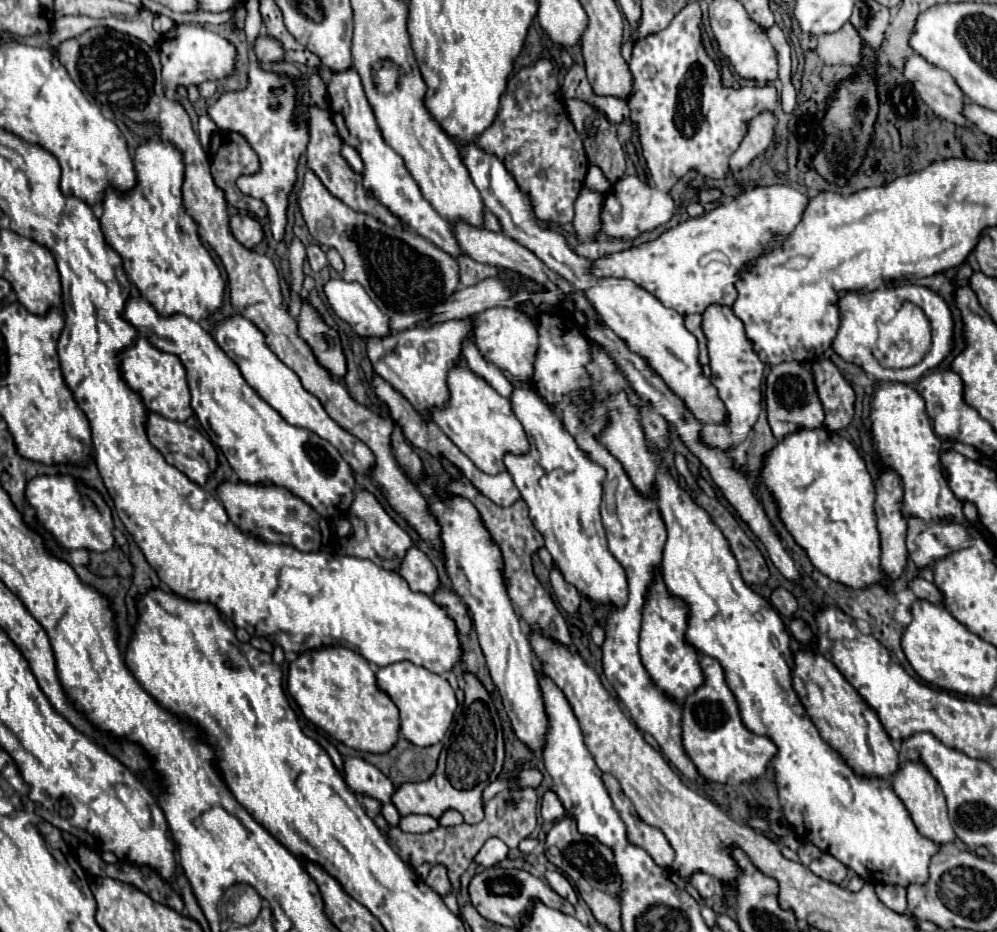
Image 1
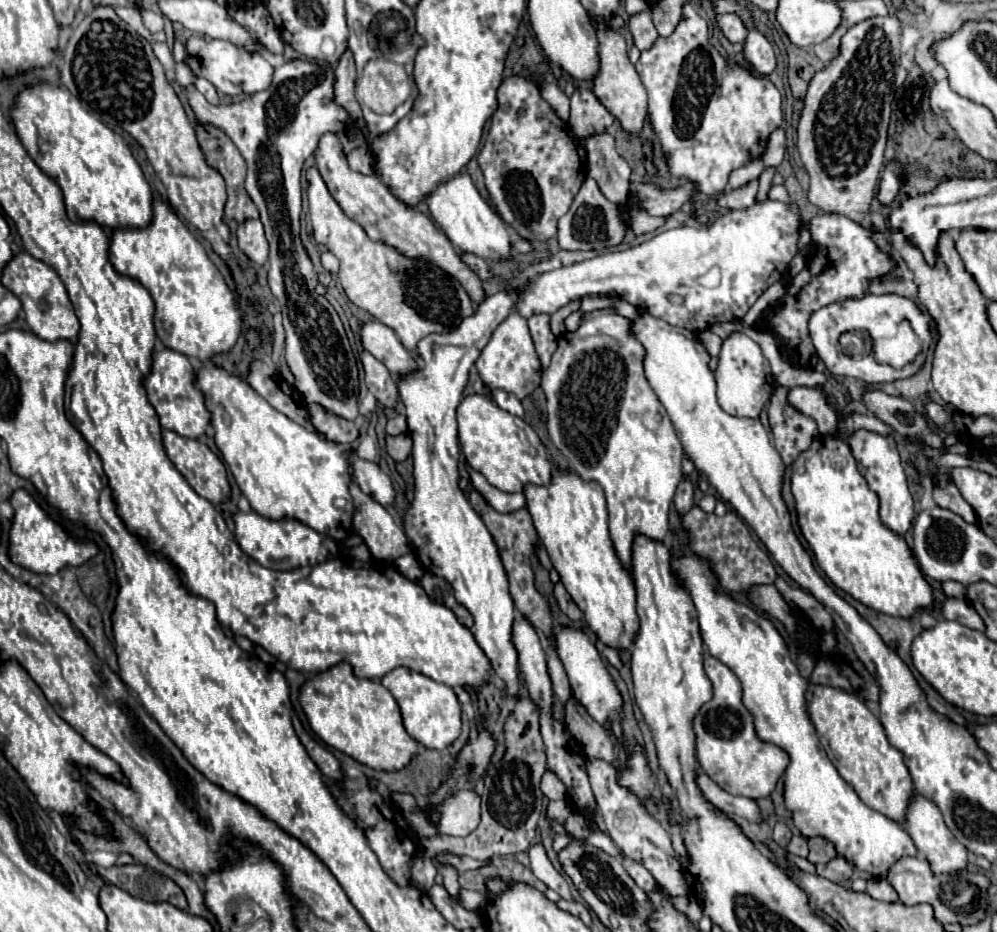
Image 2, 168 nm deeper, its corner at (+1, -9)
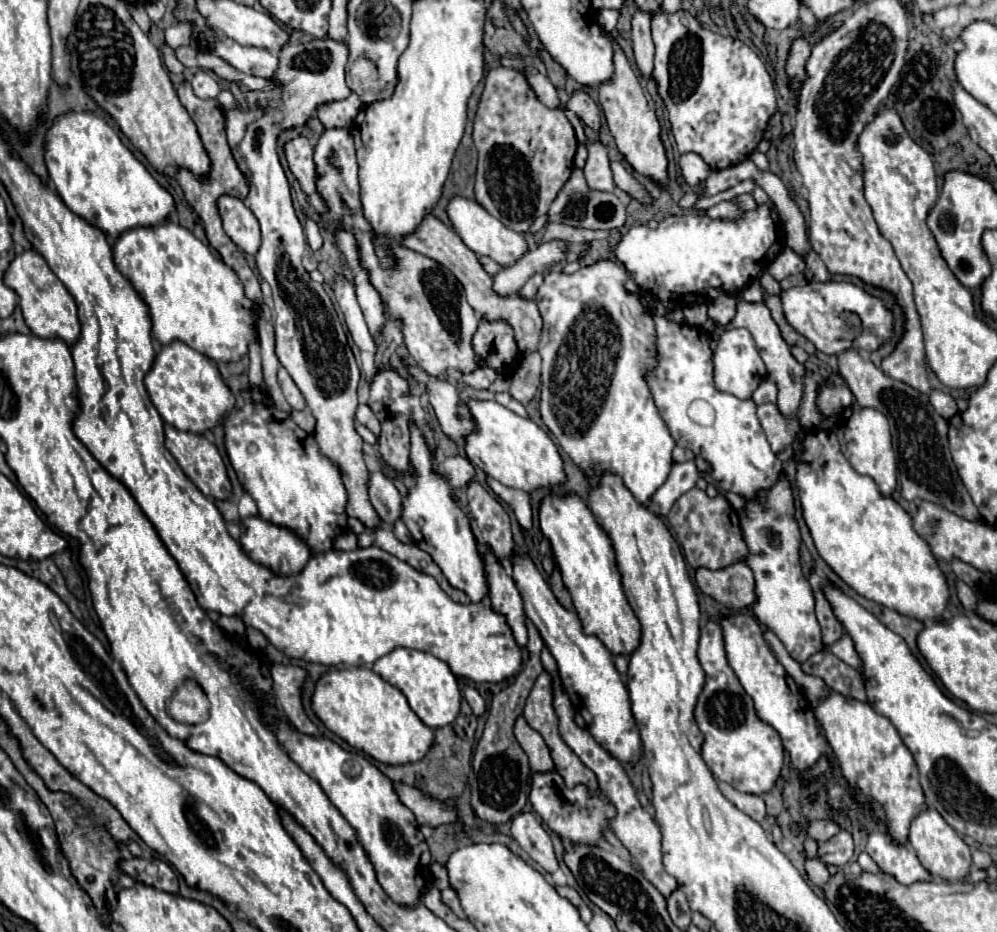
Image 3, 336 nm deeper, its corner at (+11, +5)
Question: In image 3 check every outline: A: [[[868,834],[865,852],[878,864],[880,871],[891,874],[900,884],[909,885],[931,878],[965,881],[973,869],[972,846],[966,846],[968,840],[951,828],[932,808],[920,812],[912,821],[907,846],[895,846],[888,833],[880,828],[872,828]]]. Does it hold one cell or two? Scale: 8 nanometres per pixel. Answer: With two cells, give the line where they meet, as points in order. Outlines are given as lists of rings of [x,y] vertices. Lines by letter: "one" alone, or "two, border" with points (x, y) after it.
A: two, border (909, 845), (917, 855), (921, 865), (932, 877)

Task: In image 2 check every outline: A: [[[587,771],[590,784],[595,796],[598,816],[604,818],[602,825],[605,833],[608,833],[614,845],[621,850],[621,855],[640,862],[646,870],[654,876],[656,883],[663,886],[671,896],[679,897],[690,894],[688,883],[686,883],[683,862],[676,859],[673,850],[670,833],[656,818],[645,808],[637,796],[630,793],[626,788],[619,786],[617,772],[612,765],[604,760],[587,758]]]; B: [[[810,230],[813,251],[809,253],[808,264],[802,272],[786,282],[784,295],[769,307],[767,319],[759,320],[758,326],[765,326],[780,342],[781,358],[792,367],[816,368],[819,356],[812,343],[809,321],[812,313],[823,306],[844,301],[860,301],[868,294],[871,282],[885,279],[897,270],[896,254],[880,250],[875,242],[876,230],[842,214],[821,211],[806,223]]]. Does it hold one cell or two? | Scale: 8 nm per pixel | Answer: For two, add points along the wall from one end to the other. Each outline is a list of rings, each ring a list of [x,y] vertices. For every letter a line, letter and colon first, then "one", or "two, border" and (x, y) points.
A: one
B: one

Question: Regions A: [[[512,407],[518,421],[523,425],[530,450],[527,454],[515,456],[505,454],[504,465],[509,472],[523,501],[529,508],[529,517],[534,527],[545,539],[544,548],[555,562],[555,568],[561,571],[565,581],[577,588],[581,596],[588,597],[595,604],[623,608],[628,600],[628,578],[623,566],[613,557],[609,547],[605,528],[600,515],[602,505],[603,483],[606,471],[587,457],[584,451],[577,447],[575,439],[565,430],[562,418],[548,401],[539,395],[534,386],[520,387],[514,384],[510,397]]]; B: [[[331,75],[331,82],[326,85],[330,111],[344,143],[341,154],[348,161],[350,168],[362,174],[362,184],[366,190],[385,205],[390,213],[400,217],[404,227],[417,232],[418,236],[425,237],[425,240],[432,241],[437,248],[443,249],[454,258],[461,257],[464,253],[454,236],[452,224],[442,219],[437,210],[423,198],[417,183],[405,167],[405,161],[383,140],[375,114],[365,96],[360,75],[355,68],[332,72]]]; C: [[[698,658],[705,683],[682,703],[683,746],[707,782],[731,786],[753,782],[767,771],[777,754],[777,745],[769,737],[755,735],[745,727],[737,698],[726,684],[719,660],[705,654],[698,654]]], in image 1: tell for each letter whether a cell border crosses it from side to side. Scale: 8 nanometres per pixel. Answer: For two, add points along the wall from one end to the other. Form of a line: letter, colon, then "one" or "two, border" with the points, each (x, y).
A: one
B: two, border (344, 144), (350, 144), (357, 151), (364, 164), (362, 173)
C: one

